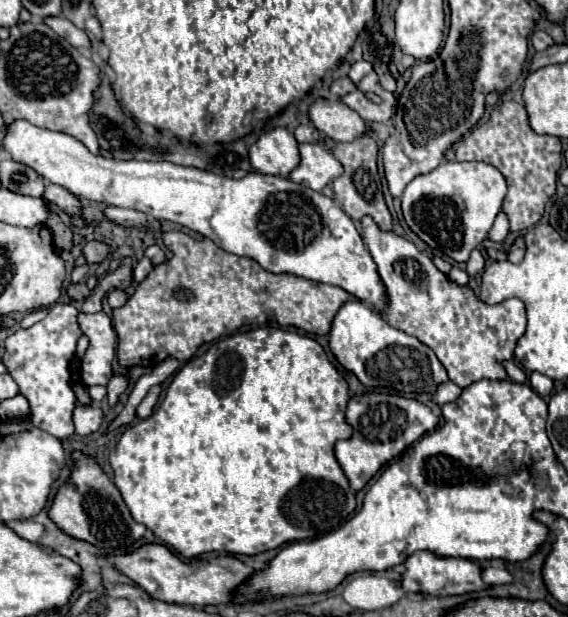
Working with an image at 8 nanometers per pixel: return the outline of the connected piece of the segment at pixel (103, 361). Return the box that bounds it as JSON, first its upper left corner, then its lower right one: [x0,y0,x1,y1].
[77,312,117,386]

